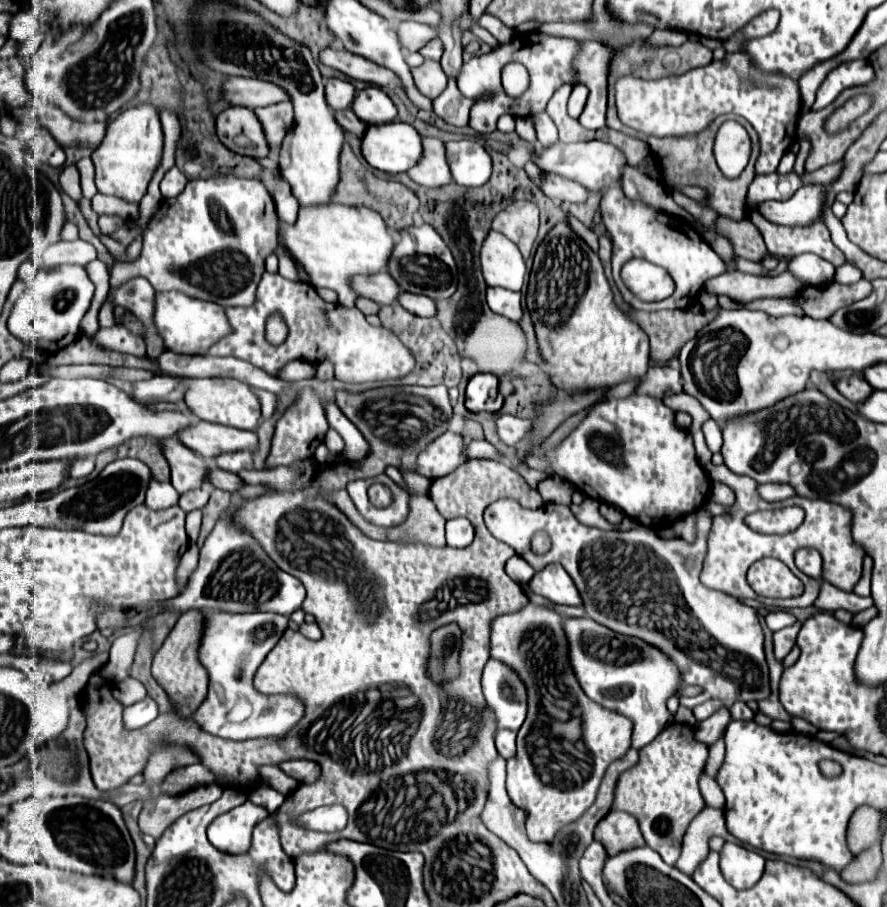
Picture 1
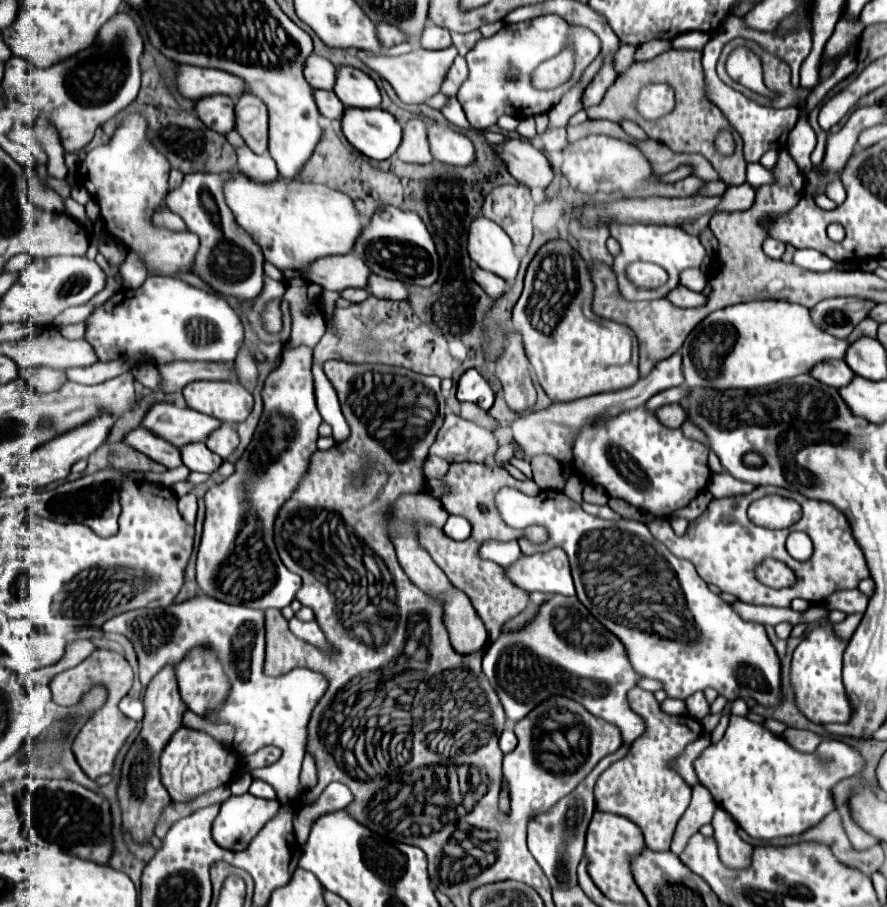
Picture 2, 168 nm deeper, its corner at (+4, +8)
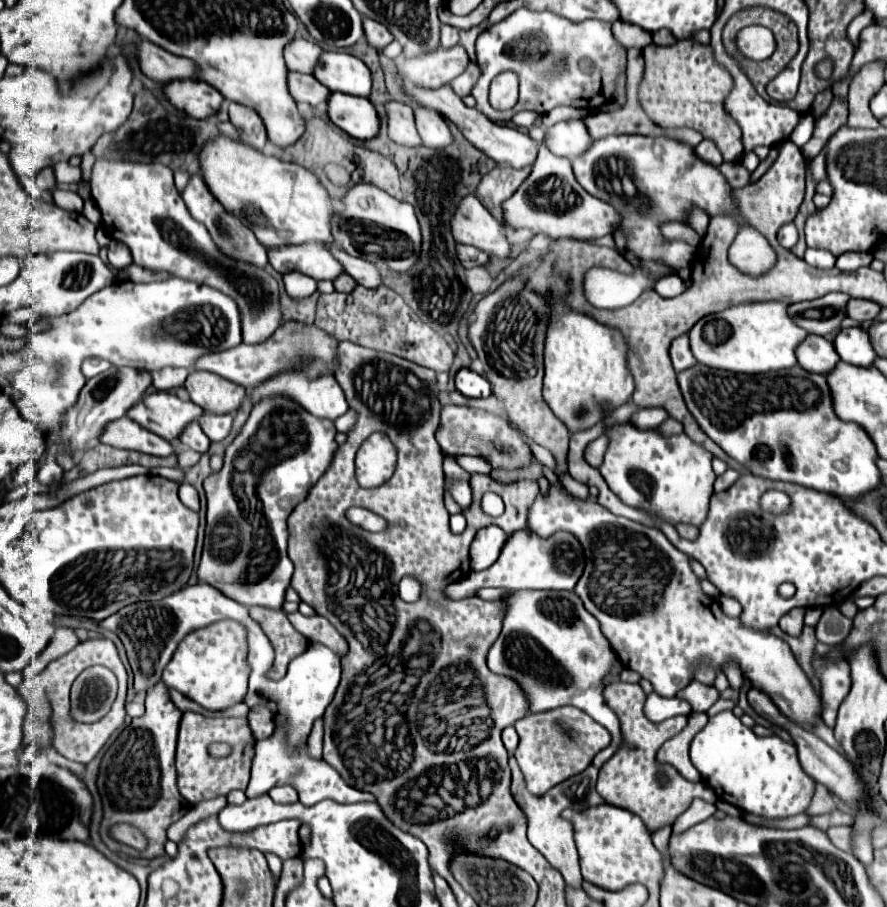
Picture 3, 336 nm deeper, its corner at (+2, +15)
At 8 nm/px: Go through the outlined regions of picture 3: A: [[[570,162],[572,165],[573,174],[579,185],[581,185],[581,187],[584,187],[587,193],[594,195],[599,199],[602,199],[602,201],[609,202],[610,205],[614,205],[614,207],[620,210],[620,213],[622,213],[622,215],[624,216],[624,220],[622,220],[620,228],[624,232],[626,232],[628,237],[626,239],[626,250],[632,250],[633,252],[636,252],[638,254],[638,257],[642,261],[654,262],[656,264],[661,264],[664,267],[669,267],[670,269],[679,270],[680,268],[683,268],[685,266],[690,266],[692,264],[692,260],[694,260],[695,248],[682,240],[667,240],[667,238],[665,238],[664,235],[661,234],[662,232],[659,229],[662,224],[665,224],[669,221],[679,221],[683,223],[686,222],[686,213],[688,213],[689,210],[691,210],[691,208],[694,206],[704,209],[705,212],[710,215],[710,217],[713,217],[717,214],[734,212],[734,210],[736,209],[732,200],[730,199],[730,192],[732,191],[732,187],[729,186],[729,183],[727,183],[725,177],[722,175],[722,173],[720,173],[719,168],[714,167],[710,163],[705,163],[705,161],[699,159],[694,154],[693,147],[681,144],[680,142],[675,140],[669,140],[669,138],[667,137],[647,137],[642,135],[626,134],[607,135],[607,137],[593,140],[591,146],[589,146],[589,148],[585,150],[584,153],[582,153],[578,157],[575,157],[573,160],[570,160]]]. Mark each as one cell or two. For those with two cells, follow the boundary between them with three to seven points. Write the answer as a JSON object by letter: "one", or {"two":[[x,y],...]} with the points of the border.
{"A":"one"}

